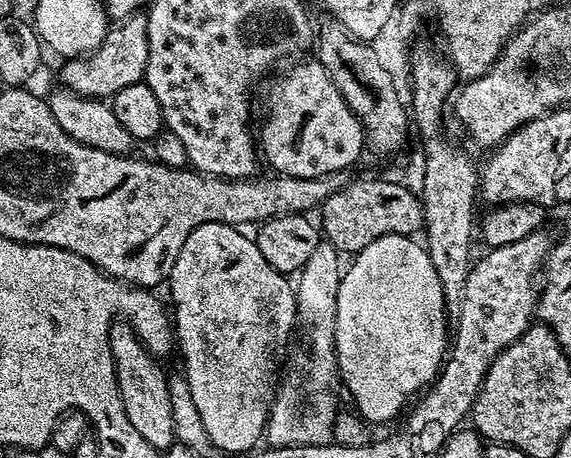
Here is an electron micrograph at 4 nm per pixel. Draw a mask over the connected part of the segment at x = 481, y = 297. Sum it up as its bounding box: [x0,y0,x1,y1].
[406,233,549,434]

